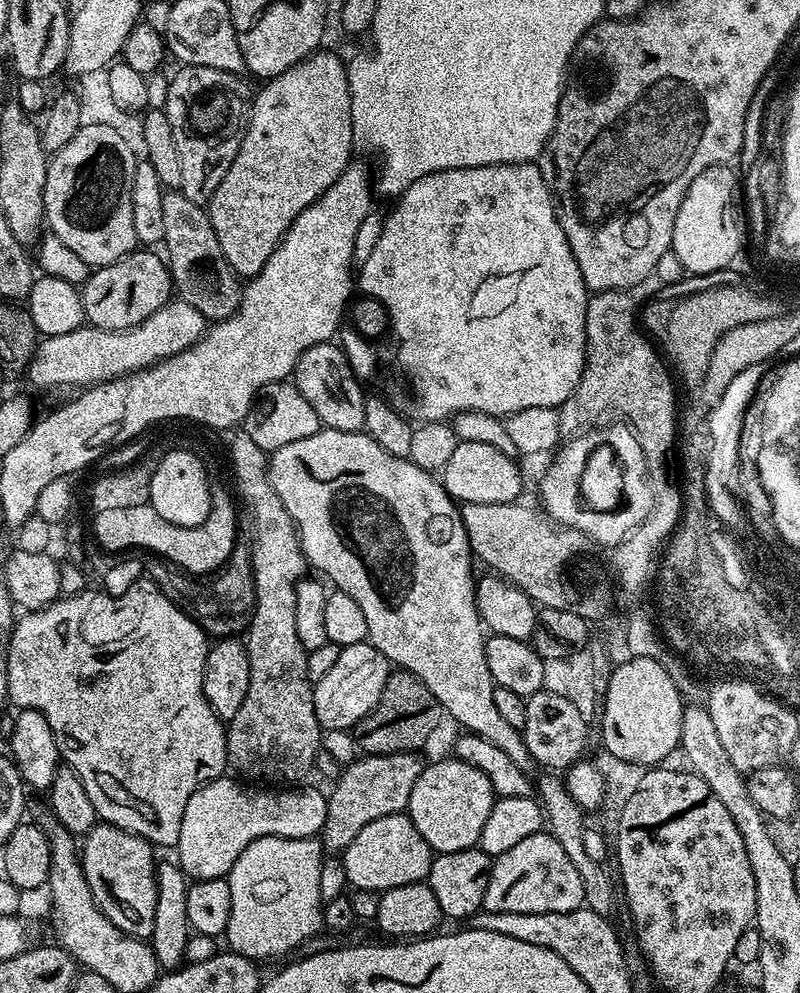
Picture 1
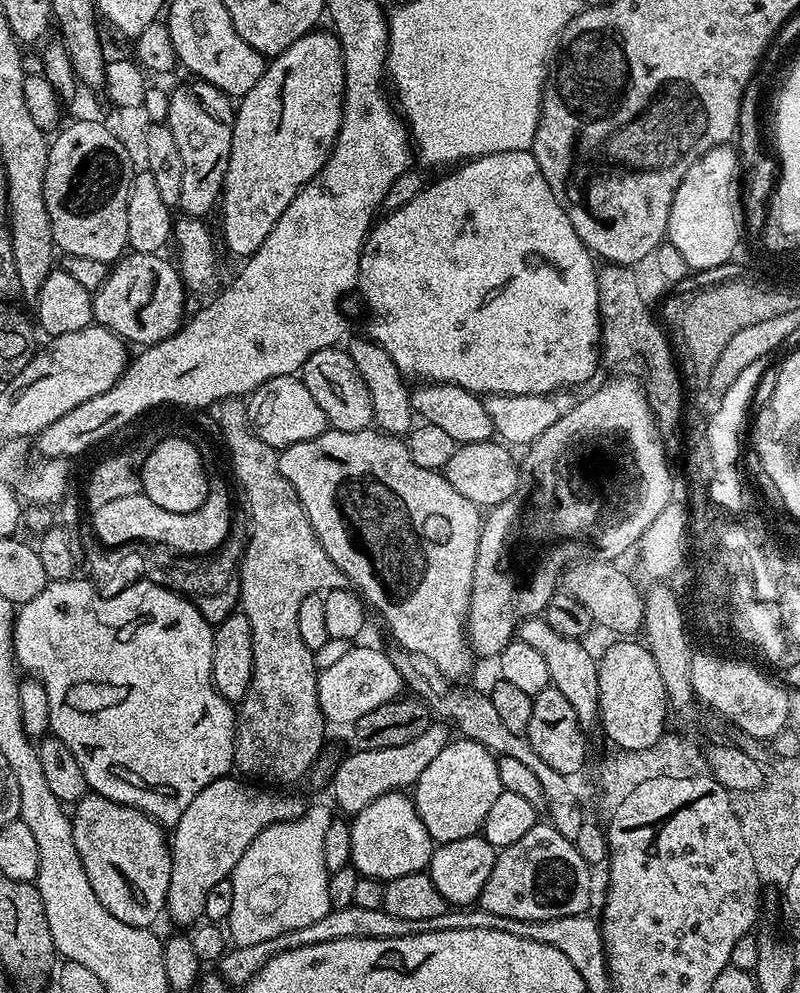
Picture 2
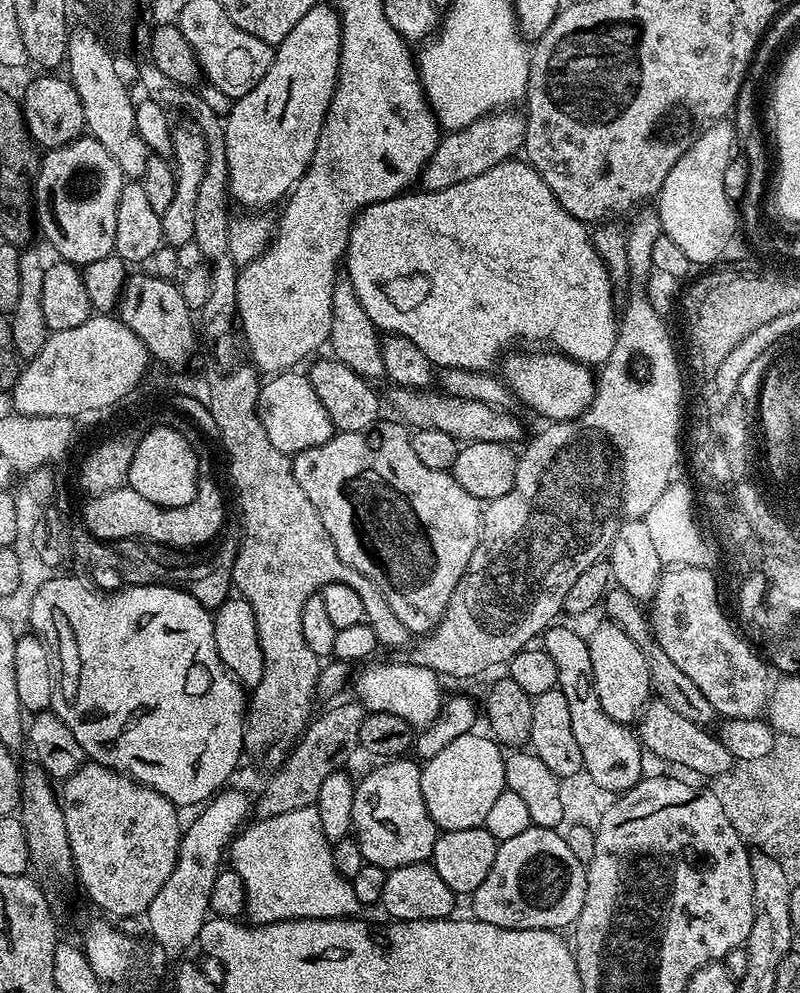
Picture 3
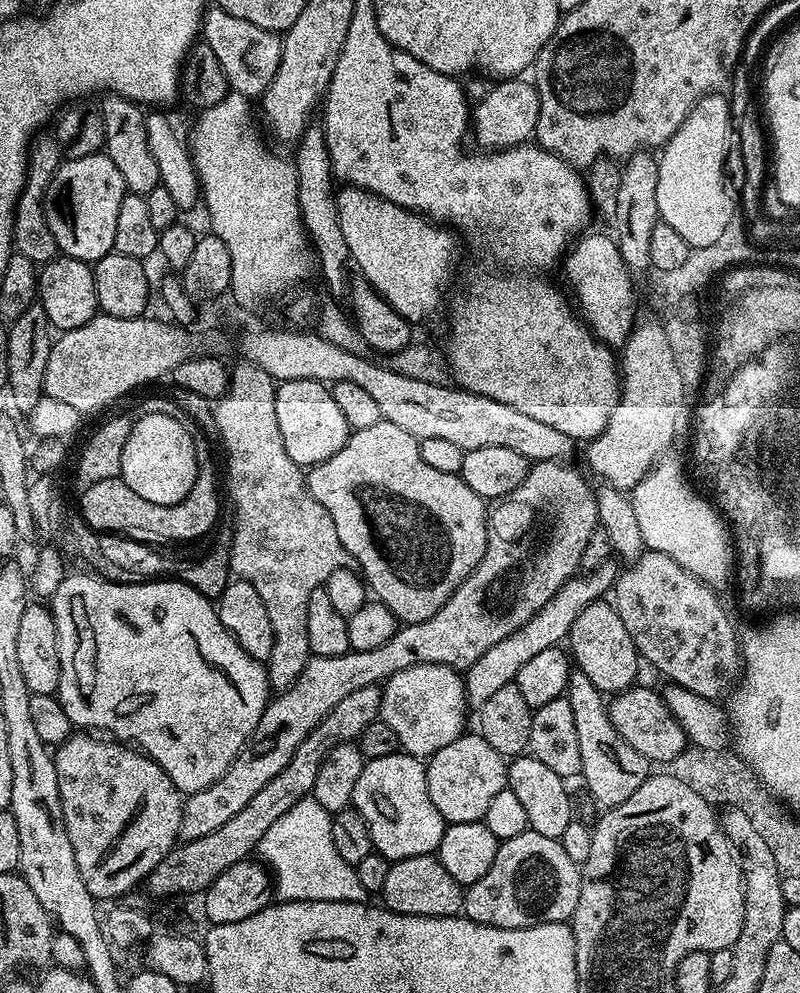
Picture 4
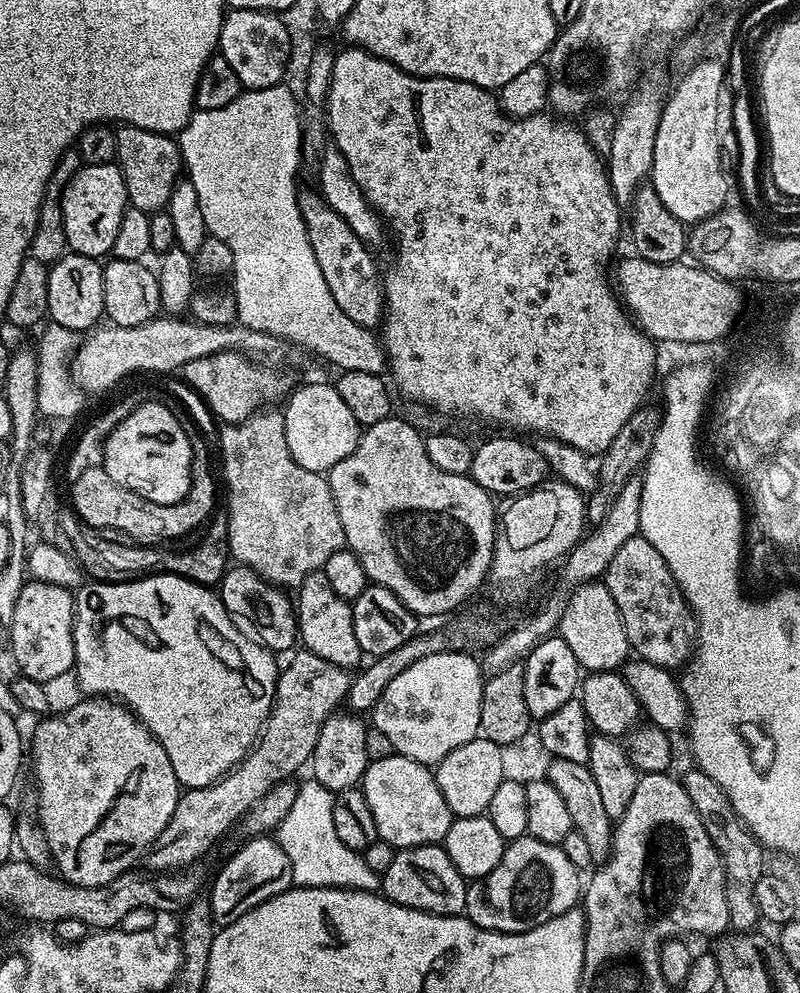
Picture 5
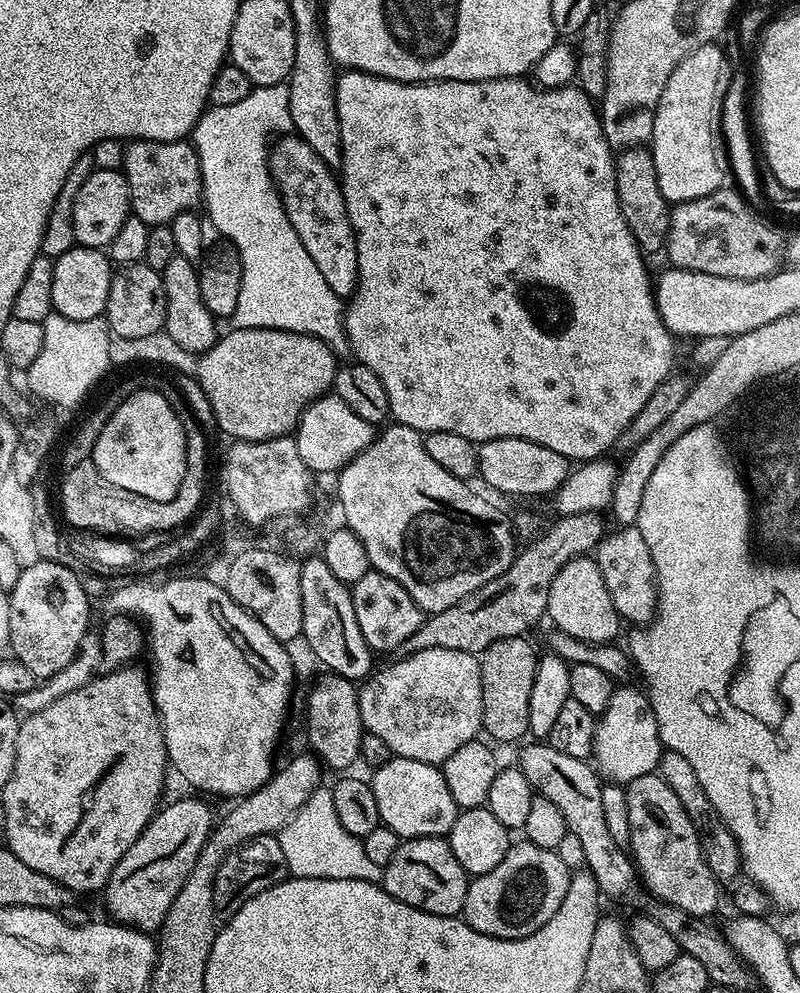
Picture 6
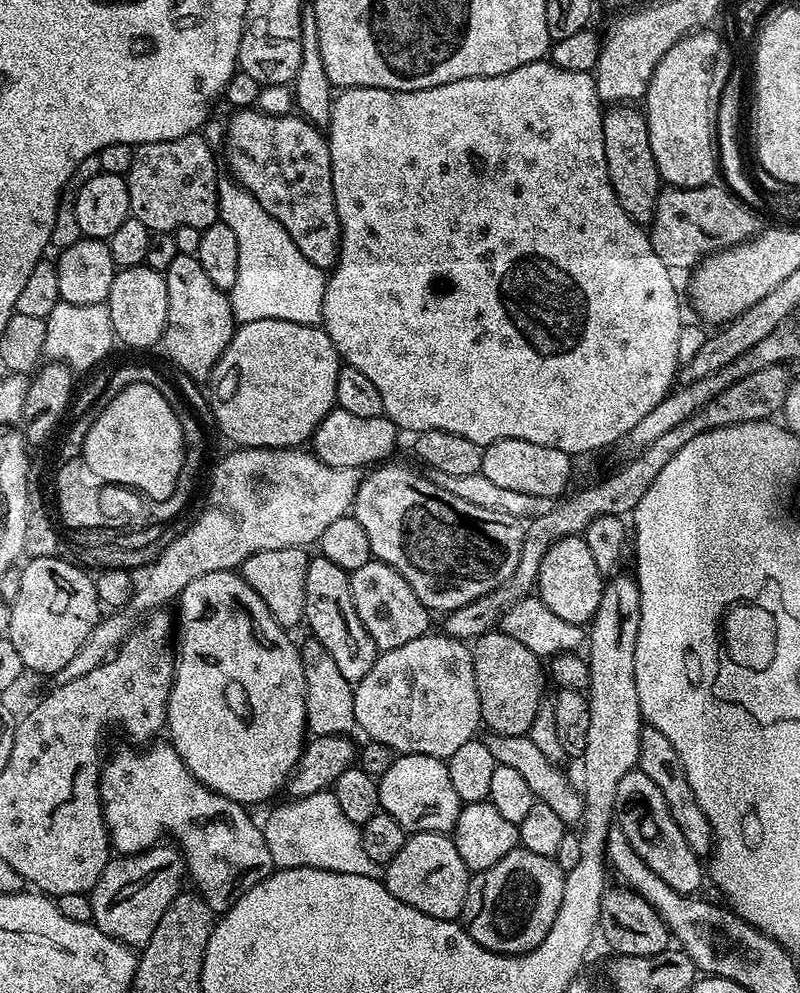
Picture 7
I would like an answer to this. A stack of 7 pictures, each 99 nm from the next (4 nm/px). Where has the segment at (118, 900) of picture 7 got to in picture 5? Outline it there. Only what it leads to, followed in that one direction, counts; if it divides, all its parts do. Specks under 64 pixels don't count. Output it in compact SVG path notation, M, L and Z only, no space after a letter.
M307 650L297 651L292 658L285 668L283 665L279 669L276 697L272 699L272 709L252 751L215 784L181 791L178 806L170 822L166 822L166 830L158 834L146 857L149 869L175 870L203 861L216 840L222 839L235 824L237 827L238 821L262 794L295 777L295 772L311 761L318 730L322 730L322 722L347 701L352 676L349 669L334 666L334 662L326 662L326 658L318 658L318 654Z

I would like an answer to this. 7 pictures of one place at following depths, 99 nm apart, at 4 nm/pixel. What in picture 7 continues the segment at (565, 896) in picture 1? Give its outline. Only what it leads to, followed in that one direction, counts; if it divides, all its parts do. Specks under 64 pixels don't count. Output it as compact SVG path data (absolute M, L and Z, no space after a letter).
M519 846L510 850L502 862L494 862L494 866L469 879L462 913L463 927L478 946L486 946L491 952L518 956L534 950L542 938L550 934L558 906L562 906L564 873L551 856L534 854Z

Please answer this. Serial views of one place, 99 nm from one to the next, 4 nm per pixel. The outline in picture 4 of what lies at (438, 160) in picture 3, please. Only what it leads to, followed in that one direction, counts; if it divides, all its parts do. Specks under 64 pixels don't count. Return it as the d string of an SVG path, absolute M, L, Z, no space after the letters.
M504 78L496 84L480 101L475 101L470 112L470 132L476 135L475 147L480 150L503 150L516 144L529 143L536 135L538 126L538 90L528 78Z

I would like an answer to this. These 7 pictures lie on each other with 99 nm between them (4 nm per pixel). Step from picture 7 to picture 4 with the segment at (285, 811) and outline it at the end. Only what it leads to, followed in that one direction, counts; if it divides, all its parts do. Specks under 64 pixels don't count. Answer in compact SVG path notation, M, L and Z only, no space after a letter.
M299 800L266 834L262 834L258 856L266 865L273 881L274 892L281 901L358 902L365 903L370 894L362 886L355 867L338 855L332 833L333 813L327 812L317 800Z

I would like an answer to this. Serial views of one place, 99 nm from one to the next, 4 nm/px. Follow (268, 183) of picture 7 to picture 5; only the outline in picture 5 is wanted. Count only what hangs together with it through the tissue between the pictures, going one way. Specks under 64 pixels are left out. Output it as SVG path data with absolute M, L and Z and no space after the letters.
M301 191L300 209L306 222L306 232L310 234L310 246L314 246L314 258L318 258L318 267L322 270L322 278L326 278L326 286L330 286L330 294L334 294L334 302L338 302L339 308L353 322L358 322L358 326L379 329L386 307L384 282L382 268L368 253L371 252L369 245L363 244L358 234L346 226L346 218L336 214L319 191Z

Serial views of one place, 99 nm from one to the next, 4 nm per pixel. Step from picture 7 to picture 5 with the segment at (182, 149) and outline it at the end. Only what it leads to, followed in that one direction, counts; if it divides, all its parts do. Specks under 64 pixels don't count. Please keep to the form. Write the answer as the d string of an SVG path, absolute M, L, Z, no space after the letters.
M133 124L119 125L115 133L115 163L124 175L129 205L149 214L167 209L176 181L182 176L179 143L171 135L142 130Z

